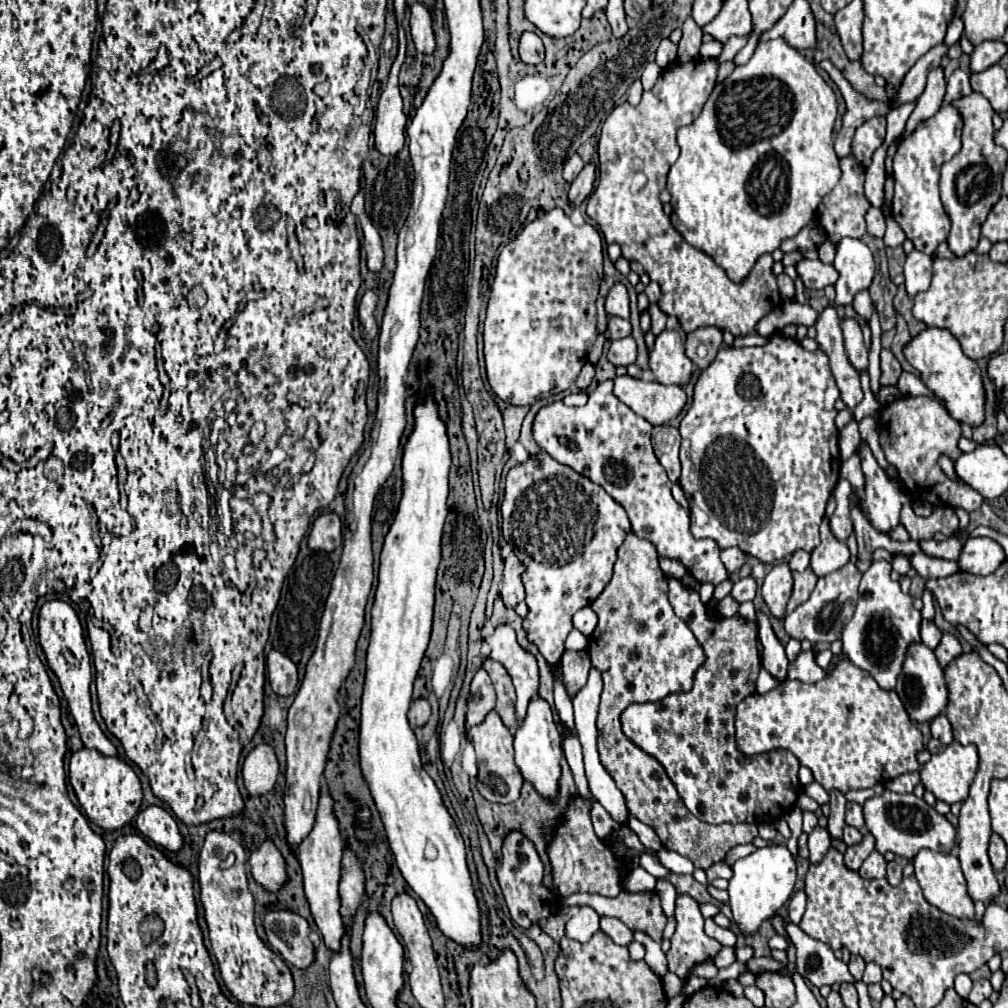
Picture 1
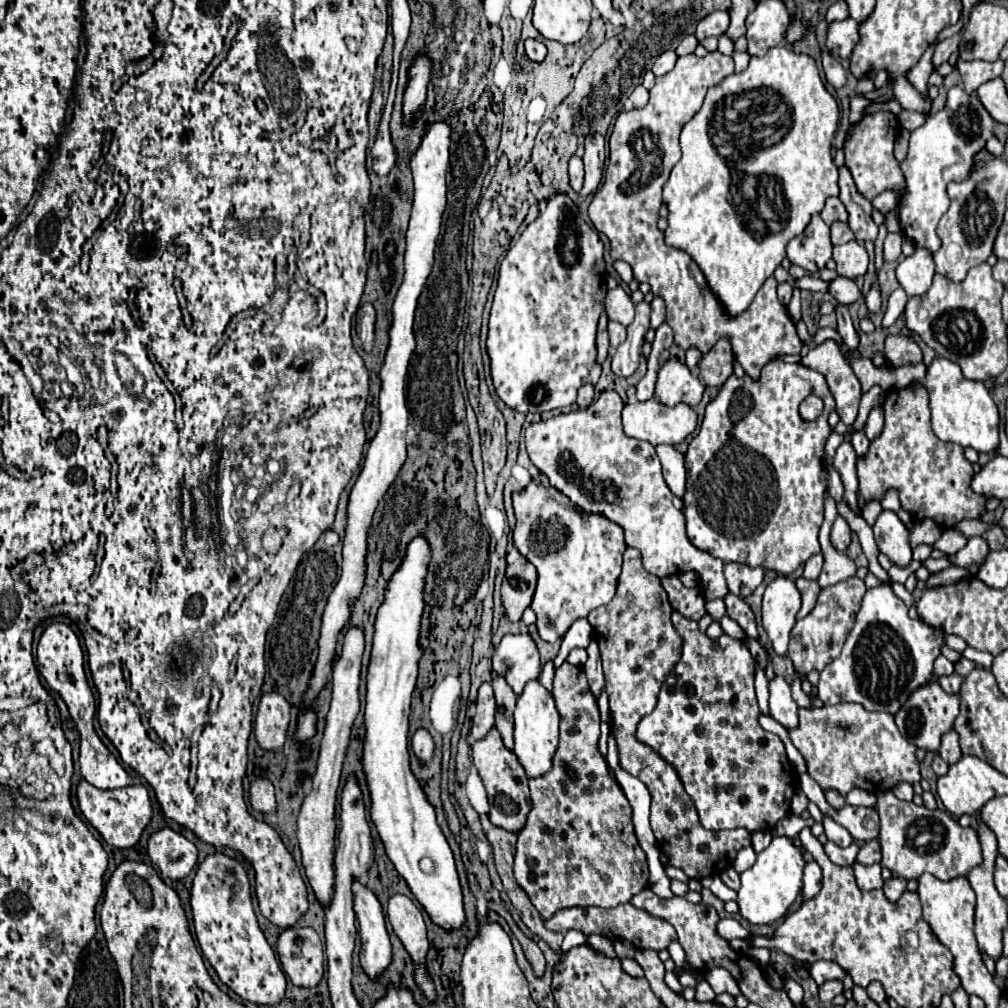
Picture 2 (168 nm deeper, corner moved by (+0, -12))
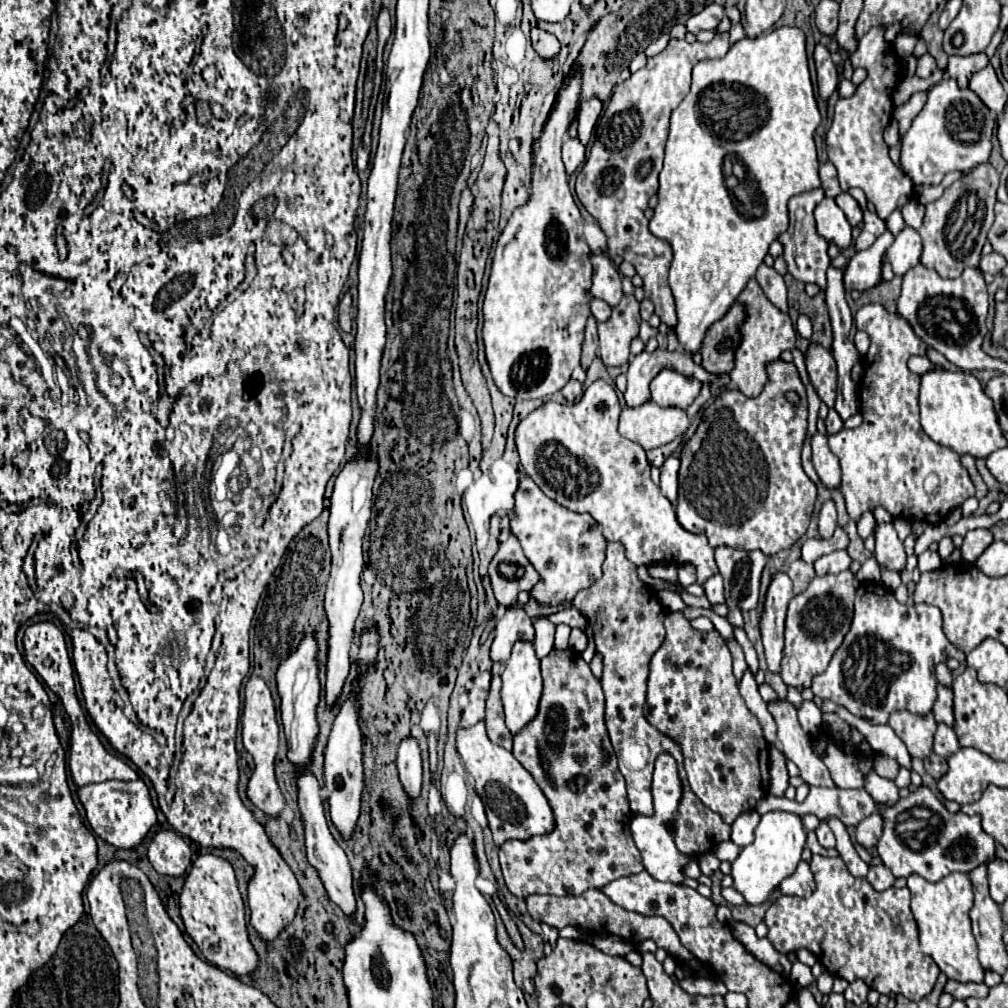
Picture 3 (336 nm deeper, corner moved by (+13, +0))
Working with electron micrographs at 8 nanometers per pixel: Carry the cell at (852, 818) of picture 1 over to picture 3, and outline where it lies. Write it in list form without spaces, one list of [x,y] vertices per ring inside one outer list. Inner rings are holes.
[[[811,786],[811,792],[807,796],[807,800],[803,804],[799,802],[789,802],[785,798],[777,798],[777,796],[765,796],[761,798],[761,802],[757,802],[755,812],[759,814],[767,814],[771,810],[789,810],[793,814],[815,814],[819,820],[825,820],[827,816],[835,816],[839,818],[845,826],[857,826],[863,818],[867,818],[869,814],[875,812],[875,800],[869,796],[869,792],[865,788],[855,788],[855,790],[843,790],[843,788],[821,788],[821,786]]]

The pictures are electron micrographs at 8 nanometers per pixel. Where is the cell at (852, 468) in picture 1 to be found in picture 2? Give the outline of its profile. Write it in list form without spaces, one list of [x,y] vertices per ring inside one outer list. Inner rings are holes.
[[[866,500],[866,504],[864,504],[864,508],[862,508],[862,514],[864,514],[864,520],[872,526],[874,524],[874,518],[878,518],[878,514],[882,512],[882,508],[880,508],[880,502],[878,500]]]

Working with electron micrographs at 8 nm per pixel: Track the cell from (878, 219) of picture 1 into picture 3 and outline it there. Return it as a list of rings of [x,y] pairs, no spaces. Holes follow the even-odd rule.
[[[841,192],[835,200],[837,200],[837,206],[841,206],[841,210],[845,212],[845,216],[847,216],[847,220],[849,220],[851,226],[857,226],[863,220],[863,212],[861,212],[857,200],[851,194]]]

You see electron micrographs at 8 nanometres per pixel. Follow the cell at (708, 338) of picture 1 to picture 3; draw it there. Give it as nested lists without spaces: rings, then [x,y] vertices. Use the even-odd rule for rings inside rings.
[[[735,302],[733,308],[717,322],[717,326],[709,328],[705,342],[701,346],[703,368],[709,372],[731,372],[735,366],[735,352],[741,344],[741,324],[745,320],[745,304]]]

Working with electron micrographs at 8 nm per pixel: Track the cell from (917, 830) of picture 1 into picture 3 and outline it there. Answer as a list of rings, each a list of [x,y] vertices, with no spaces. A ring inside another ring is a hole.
[[[921,786],[909,798],[901,798],[895,806],[883,808],[877,806],[879,814],[885,820],[883,836],[877,844],[883,864],[899,878],[909,874],[919,874],[927,882],[939,882],[951,872],[971,872],[973,868],[987,864],[995,858],[995,840],[981,828],[981,816],[967,816],[963,812],[951,814],[937,800],[937,796]],[[913,808],[925,808],[927,818],[913,818]]]

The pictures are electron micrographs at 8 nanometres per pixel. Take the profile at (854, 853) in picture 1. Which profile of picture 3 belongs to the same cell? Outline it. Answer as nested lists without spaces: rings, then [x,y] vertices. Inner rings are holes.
[[[873,812],[871,816],[867,816],[863,822],[857,824],[857,832],[855,832],[855,840],[863,846],[863,848],[873,848],[883,832],[883,818],[879,812]]]

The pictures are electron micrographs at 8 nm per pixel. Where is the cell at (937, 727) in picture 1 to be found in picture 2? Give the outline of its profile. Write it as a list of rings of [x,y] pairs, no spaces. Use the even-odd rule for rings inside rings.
[[[954,730],[946,732],[942,736],[942,744],[940,744],[940,750],[938,754],[948,762],[948,764],[954,764],[962,758],[962,752],[960,752],[960,746],[958,746],[958,734]]]

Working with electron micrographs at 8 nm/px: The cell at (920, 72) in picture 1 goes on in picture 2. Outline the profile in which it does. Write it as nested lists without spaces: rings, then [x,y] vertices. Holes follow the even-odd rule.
[[[960,32],[958,34],[954,34],[952,38],[946,38],[946,40],[942,40],[938,46],[936,46],[936,50],[934,50],[934,56],[932,56],[932,64],[934,64],[934,70],[940,66],[940,64],[944,64],[944,62],[948,62],[948,58],[958,50],[958,42],[960,42]]]

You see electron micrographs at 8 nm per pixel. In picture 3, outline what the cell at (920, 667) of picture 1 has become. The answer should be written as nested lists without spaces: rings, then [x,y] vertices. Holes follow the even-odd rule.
[[[901,710],[893,714],[889,726],[903,740],[911,758],[925,760],[933,752],[933,734],[937,730],[937,724],[933,722],[933,714],[929,714],[929,718],[917,718],[917,714],[909,714],[907,710]]]

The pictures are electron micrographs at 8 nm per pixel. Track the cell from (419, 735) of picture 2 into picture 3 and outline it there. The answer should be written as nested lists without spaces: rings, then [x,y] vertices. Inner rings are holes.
[[[405,738],[401,742],[397,754],[397,770],[409,800],[417,800],[421,794],[421,750],[413,738]]]

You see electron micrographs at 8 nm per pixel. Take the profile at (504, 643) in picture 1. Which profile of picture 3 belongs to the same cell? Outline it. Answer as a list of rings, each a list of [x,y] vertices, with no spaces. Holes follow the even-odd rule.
[[[507,608],[503,618],[497,622],[495,626],[495,640],[491,646],[491,660],[495,662],[507,662],[509,658],[509,650],[513,648],[513,644],[521,638],[525,640],[533,640],[535,638],[535,628],[531,618],[527,616],[527,612],[523,608]]]

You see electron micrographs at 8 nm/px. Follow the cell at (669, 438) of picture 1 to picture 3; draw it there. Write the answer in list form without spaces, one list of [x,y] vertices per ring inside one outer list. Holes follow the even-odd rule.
[[[671,456],[661,466],[661,490],[671,504],[677,502],[677,472],[679,472],[679,458]]]

